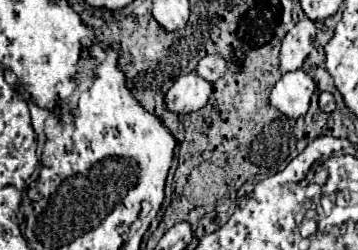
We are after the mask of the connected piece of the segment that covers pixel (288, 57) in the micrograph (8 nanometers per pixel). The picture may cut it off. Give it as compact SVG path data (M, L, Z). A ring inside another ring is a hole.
M304 17L300 19L284 37L282 49L280 49L280 69L282 73L296 71L302 67L306 61L308 53L314 47L314 37L316 37L316 25Z

